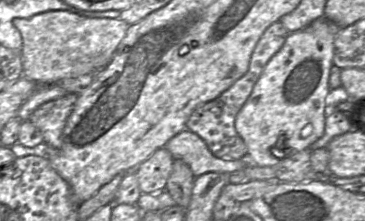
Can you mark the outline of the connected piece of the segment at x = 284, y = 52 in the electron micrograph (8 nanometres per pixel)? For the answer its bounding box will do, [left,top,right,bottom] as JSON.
[235,19,335,167]

